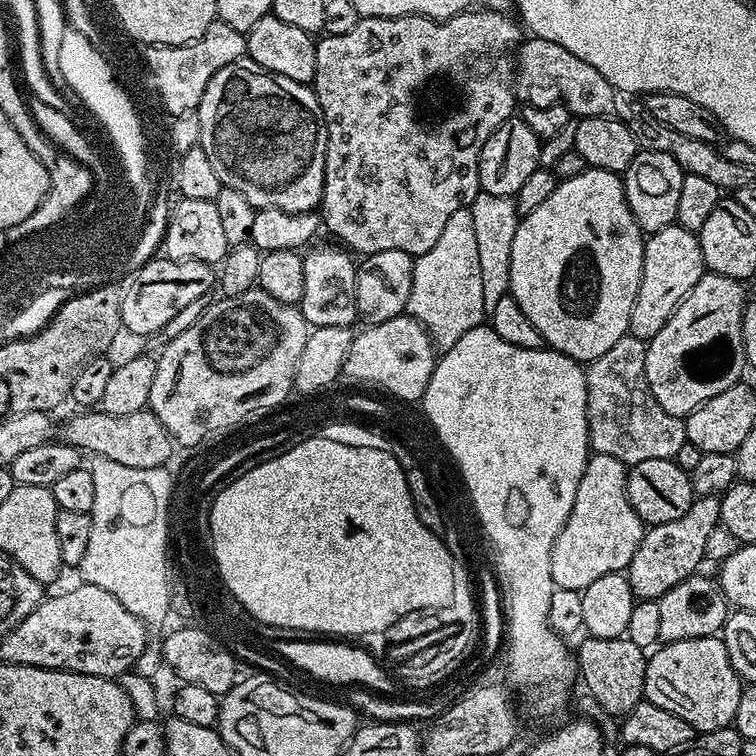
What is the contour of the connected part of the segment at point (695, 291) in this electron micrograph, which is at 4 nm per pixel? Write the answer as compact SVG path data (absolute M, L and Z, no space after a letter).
M705 271L704 277L694 285L690 290L690 294L686 294L686 298L674 310L672 317L666 322L666 326L662 326L662 330L658 330L658 334L654 334L652 340L646 344L646 382L650 386L650 390L654 394L654 398L658 402L658 406L662 406L662 410L666 410L666 414L674 414L681 418L687 418L695 408L701 408L706 401L714 398L718 394L722 394L722 390L730 390L730 386L741 383L743 372L746 372L744 355L746 349L742 342L742 318L744 307L746 305L746 297L744 298L745 285L741 281L732 277L724 277L720 273Z

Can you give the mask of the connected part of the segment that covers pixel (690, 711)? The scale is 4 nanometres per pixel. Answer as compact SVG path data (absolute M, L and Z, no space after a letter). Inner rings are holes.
M719 635L686 638L682 642L670 642L669 644L661 643L648 656L644 679L644 699L654 706L662 706L662 710L670 710L670 714L678 714L678 718L690 722L690 726L697 733L729 727L738 714L741 691L742 682L738 674L734 674L734 666L730 666L726 646Z

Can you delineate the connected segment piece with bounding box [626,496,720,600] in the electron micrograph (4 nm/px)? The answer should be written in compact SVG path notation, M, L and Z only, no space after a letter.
M715 496L697 497L690 509L674 522L662 523L661 525L650 526L639 542L638 550L631 559L626 569L631 590L637 599L654 600L659 599L668 593L678 582L684 581L686 577L695 575L701 562L705 561L706 541L712 530L718 527L720 521L720 499Z

